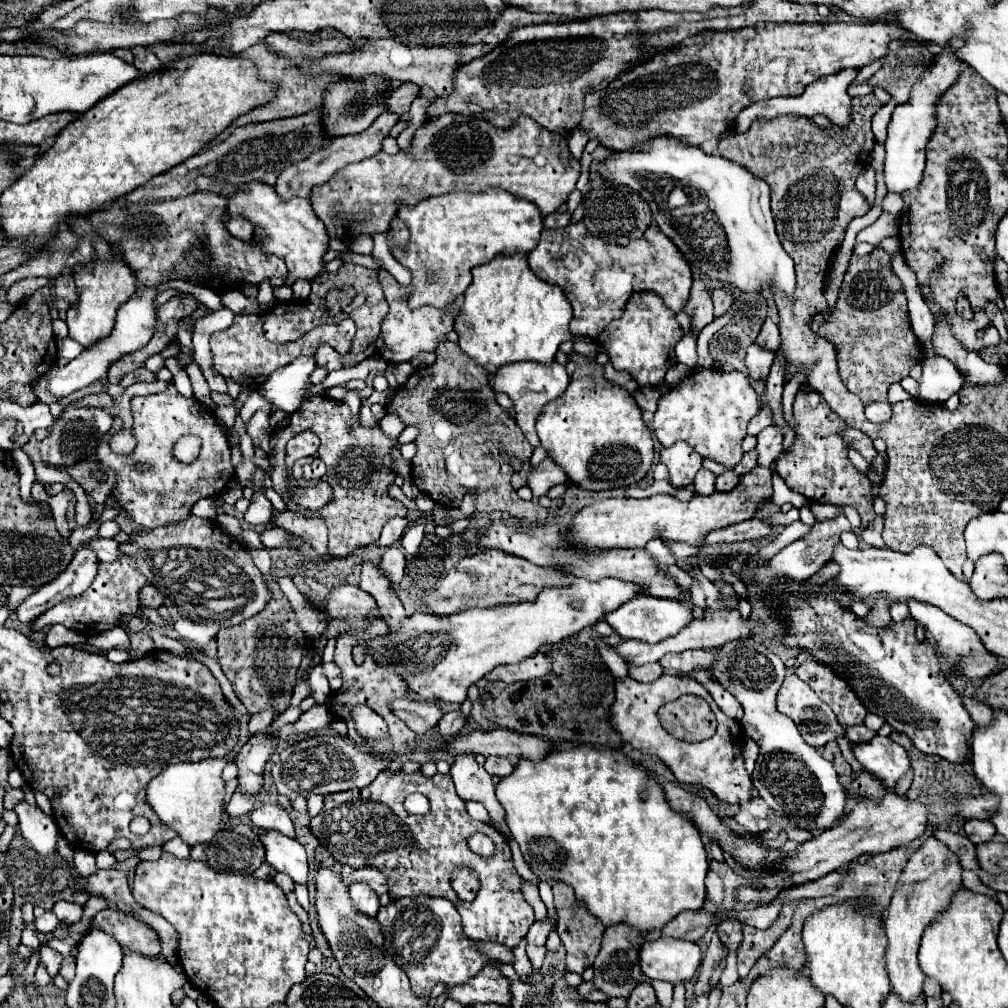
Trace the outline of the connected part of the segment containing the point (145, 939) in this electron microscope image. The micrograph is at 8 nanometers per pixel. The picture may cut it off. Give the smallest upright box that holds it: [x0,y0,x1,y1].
[76,908,160,956]

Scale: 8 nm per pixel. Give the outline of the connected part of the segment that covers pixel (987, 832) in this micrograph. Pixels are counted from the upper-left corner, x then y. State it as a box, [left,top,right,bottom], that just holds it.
[964,820,996,844]

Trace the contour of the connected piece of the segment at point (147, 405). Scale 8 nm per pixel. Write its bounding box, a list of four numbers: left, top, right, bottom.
[96,384,234,528]

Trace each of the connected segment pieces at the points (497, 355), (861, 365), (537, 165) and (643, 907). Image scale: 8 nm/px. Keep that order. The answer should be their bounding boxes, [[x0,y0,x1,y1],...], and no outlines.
[[454,256,572,376],[820,248,922,404],[310,112,580,242],[496,744,708,934]]

